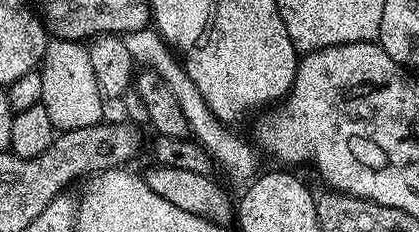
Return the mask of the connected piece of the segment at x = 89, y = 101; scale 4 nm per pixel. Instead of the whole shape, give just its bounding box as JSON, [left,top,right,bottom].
[40,40,104,131]

